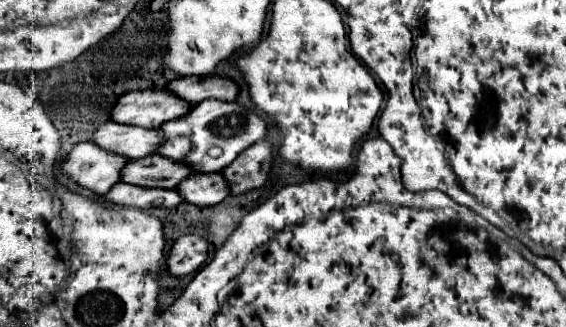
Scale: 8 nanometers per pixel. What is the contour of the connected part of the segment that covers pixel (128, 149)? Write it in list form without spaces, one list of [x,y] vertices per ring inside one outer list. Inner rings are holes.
[[[109,121],[103,123],[89,141],[109,153],[117,153],[127,159],[139,159],[155,153],[155,149],[163,143],[163,137],[157,133],[157,129],[117,125]]]

